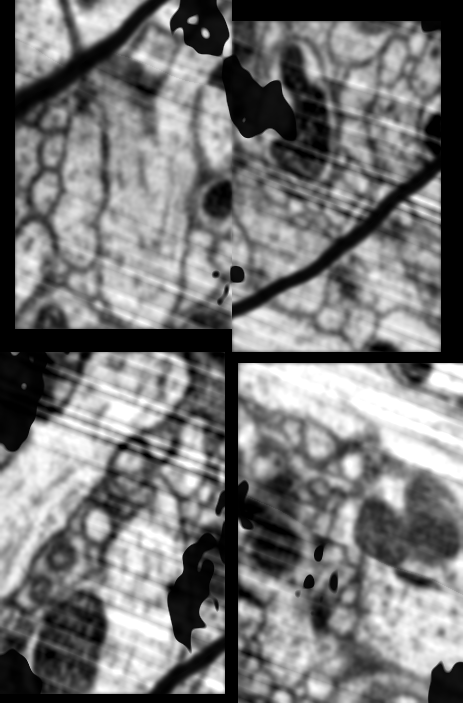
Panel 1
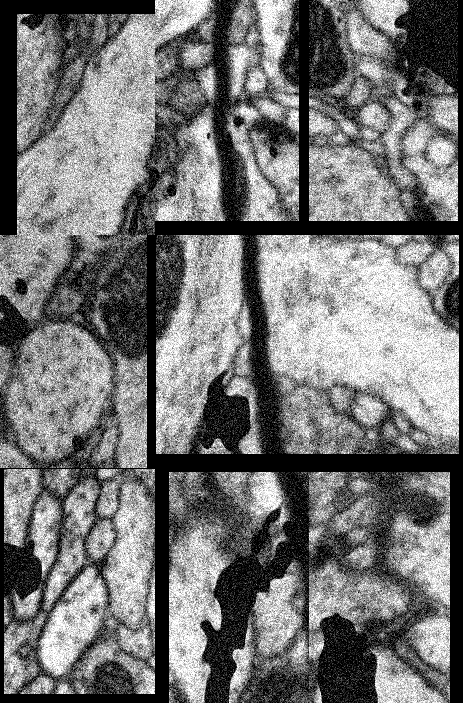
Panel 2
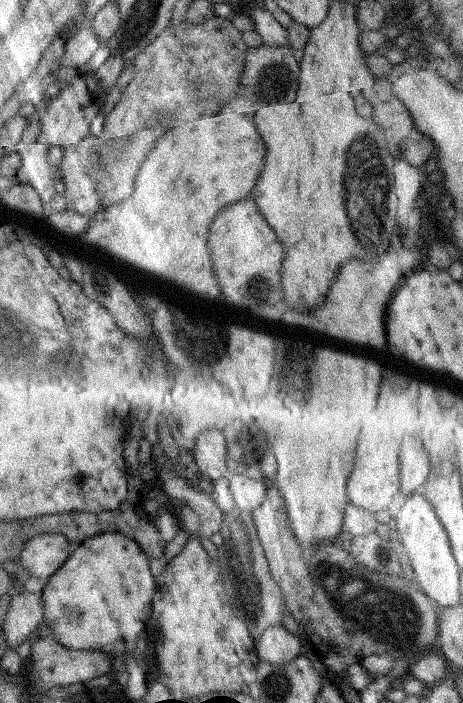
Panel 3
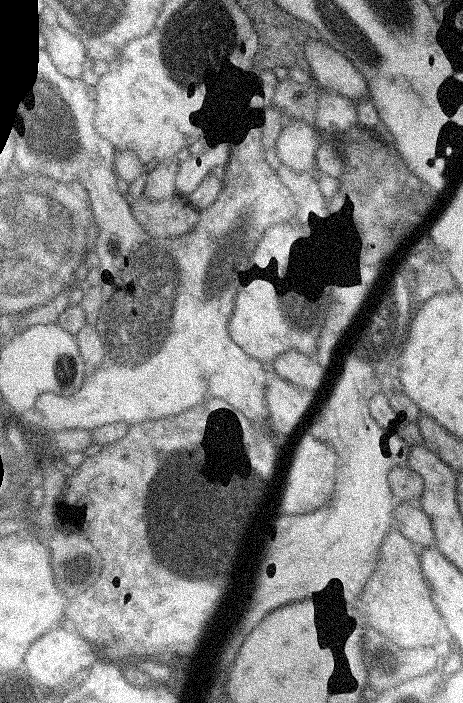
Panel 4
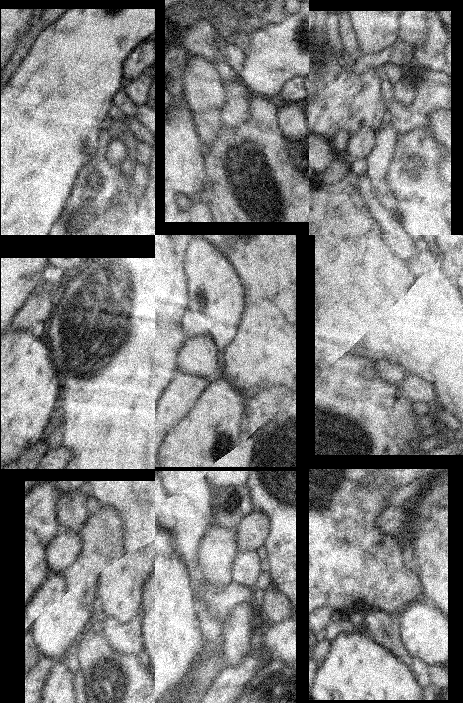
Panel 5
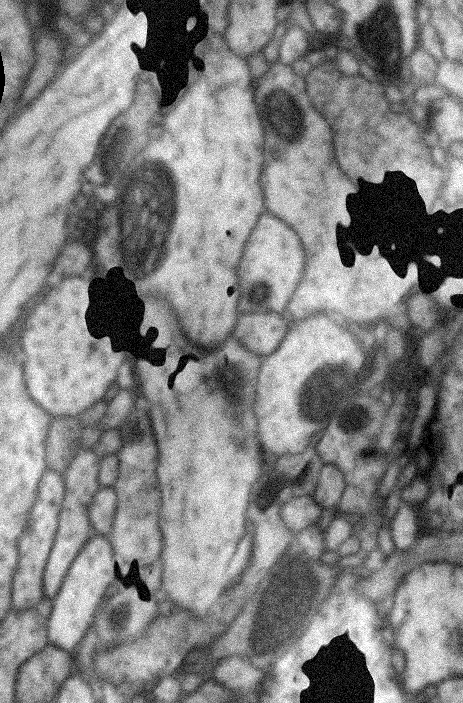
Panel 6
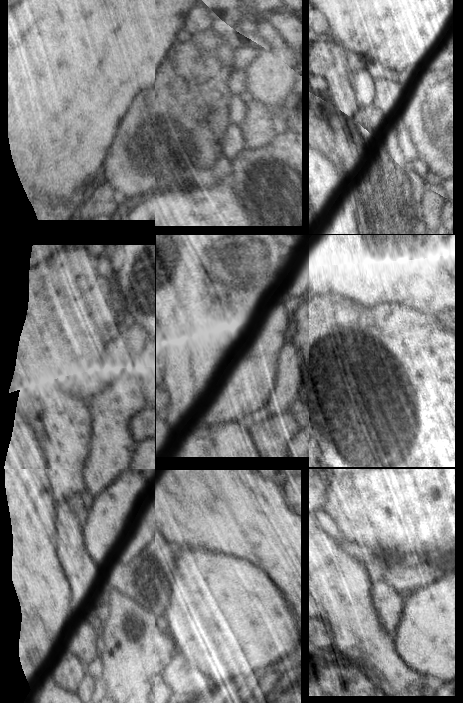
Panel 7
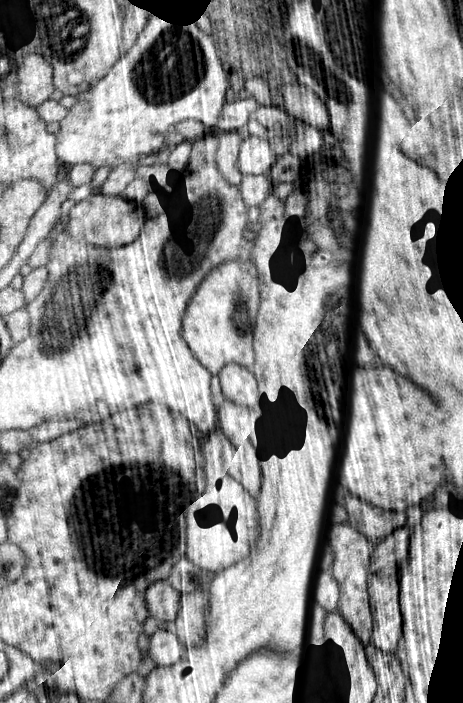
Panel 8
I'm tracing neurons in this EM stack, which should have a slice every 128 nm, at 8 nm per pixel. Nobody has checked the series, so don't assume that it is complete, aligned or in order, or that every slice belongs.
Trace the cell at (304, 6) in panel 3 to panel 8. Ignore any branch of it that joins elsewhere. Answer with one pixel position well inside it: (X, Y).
(255, 157)

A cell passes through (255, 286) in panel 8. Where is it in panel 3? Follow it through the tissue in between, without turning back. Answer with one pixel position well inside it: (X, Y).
(248, 262)

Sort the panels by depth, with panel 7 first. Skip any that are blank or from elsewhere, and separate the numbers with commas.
7, 4, 8, 5, 2, 1, 6, 3

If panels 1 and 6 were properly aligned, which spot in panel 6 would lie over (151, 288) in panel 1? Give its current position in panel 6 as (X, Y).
(211, 585)

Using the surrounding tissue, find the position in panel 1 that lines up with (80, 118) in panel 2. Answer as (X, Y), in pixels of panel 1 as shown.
(14, 468)

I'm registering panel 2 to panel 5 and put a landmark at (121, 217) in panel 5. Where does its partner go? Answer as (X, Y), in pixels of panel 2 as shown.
(156, 216)

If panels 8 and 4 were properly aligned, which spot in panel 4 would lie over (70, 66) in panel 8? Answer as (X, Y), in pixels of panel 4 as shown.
(102, 30)

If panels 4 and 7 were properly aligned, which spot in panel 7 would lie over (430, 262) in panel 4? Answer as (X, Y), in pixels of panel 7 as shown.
(103, 195)

